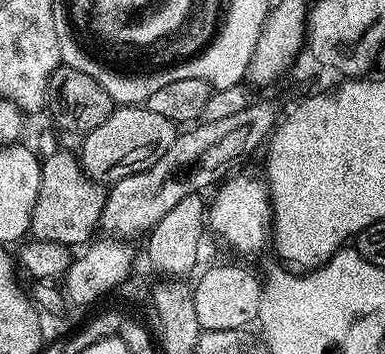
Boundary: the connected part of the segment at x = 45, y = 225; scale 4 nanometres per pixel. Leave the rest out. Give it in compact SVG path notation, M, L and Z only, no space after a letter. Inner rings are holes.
M65 149L56 150L41 164L40 193L32 209L29 234L38 240L56 242L69 247L89 242L93 231L99 230L107 192L87 177L75 152L73 155Z

